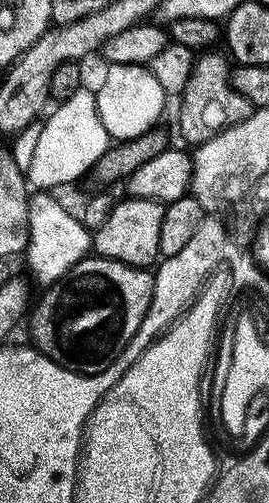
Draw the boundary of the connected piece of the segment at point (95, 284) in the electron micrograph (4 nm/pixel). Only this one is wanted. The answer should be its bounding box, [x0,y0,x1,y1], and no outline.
[28,256,154,374]

